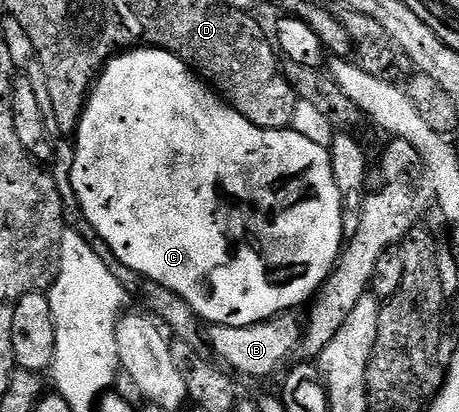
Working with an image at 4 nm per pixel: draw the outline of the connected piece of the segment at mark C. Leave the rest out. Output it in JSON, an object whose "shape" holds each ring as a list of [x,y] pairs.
{"shape":[[[136,46],[130,50],[120,51],[104,64],[102,72],[96,76],[90,93],[86,97],[83,112],[79,116],[79,124],[73,133],[73,145],[75,157],[73,158],[71,189],[75,195],[77,208],[83,211],[83,216],[87,219],[86,223],[106,242],[109,250],[113,250],[115,257],[121,262],[125,262],[125,266],[129,266],[129,270],[137,270],[137,274],[141,274],[146,280],[151,280],[159,285],[160,288],[173,290],[178,296],[185,298],[185,302],[189,302],[189,306],[194,310],[195,315],[199,317],[200,321],[206,322],[208,325],[220,324],[221,326],[229,326],[230,328],[233,326],[253,326],[254,324],[261,323],[263,320],[271,320],[274,316],[287,314],[292,310],[299,310],[295,308],[301,307],[300,309],[302,309],[318,293],[319,289],[322,288],[323,283],[326,282],[328,276],[331,274],[332,268],[335,267],[338,261],[341,249],[344,247],[343,195],[341,194],[341,190],[337,190],[337,182],[333,178],[330,151],[321,146],[317,146],[317,142],[309,142],[309,138],[301,138],[301,134],[291,131],[290,128],[258,128],[257,126],[253,126],[253,122],[246,120],[236,108],[232,108],[222,96],[216,94],[204,81],[200,80],[188,68],[184,60],[177,58],[172,52],[167,52],[164,48]]]}

